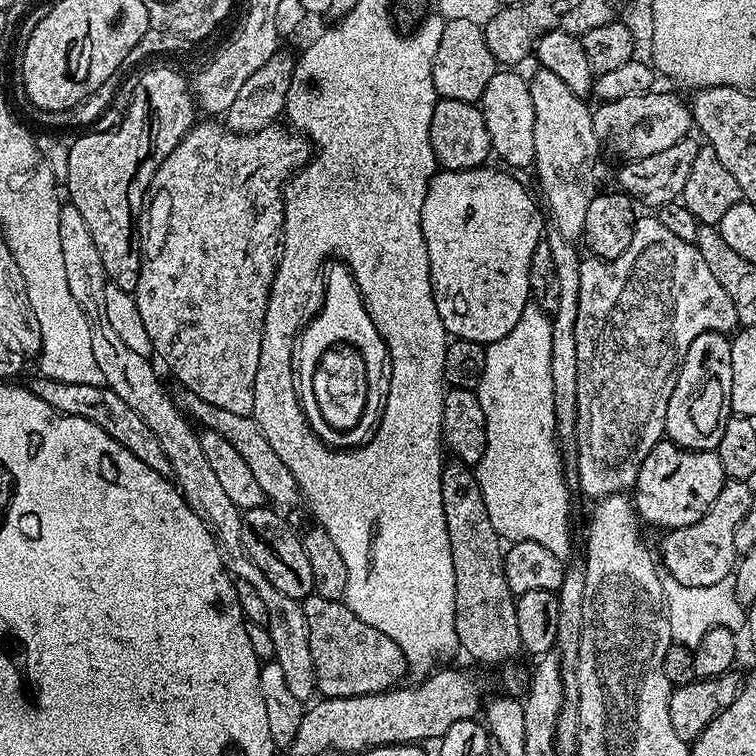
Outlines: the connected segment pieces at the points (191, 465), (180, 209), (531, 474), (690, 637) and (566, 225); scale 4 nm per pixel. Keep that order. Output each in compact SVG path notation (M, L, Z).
M71 202L61 207L58 218L58 239L62 242L62 262L66 262L66 283L70 285L70 294L74 294L74 302L82 306L82 310L88 315L88 320L92 324L94 358L102 370L104 384L110 390L114 390L114 394L118 394L118 398L122 398L122 402L126 402L126 406L130 406L130 410L134 410L134 414L138 414L138 418L142 418L142 422L150 426L150 434L158 438L158 446L162 446L162 454L166 454L166 462L170 462L171 479L183 494L184 501L194 510L194 514L198 514L198 518L202 518L211 528L224 569L236 580L250 582L258 598L262 598L268 619L266 627L274 642L274 663L282 666L287 689L290 690L290 694L294 694L294 698L302 702L311 701L317 695L316 675L314 674L314 658L310 658L310 630L306 630L303 603L294 598L286 598L286 594L278 594L278 590L270 586L266 574L262 574L262 570L258 570L258 566L250 562L242 546L242 522L240 521L242 509L234 506L234 502L230 502L226 490L222 490L217 476L214 475L214 469L207 464L197 429L177 406L173 397L171 400L164 393L164 388L160 385L155 370L152 369L153 361L142 354L134 354L134 350L127 348L119 340L118 334L114 334L109 320L106 319L106 302L104 301L106 286L110 281L102 266L98 246L94 246L94 238L90 238L90 230L86 230L86 222L82 214L78 214L78 210Z
M197 122L180 144L158 166L152 179L150 195L146 200L146 218L138 225L140 242L140 277L135 290L138 314L142 314L142 322L146 322L146 334L150 334L153 353L164 359L164 364L176 375L181 389L198 394L202 402L210 402L210 406L218 406L218 410L230 410L230 414L252 416L254 410L254 378L258 374L258 358L262 354L264 341L264 319L266 306L270 298L272 283L276 277L276 267L280 261L280 245L284 242L284 186L300 171L314 155L313 145L307 136L294 134L288 126L273 126L243 136L240 132L232 132L220 122Z
M530 302L522 310L522 318L518 318L518 326L506 334L506 338L498 338L498 342L487 345L486 370L480 379L480 387L475 389L480 400L482 410L486 414L486 450L482 454L479 464L475 465L476 481L482 490L482 502L486 502L486 514L490 514L490 522L499 534L501 541L517 544L518 542L539 542L551 550L554 555L563 561L569 559L572 552L572 496L568 493L568 480L564 477L564 464L560 461L558 433L556 431L556 411L554 410L554 378L550 378L550 350L552 349L552 321L549 313L543 312L539 306Z
M727 575L711 586L682 586L682 582L668 578L664 580L666 611L670 622L670 634L677 644L694 649L712 628L726 628L740 632L747 625L747 611L740 603L736 592L736 577Z
M536 70L528 80L528 89L534 101L534 173L540 178L539 195L554 231L576 242L584 234L586 209L594 192L592 171L596 168L596 159L602 156L592 125L593 109L584 105L585 97L576 96L553 72Z

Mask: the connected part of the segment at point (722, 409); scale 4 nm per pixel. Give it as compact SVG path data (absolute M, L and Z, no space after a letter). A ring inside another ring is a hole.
M725 333L698 334L686 350L686 358L680 364L678 378L674 382L674 394L666 406L664 431L667 439L689 452L711 452L722 442L726 422L734 413L730 402L730 350L732 341Z

